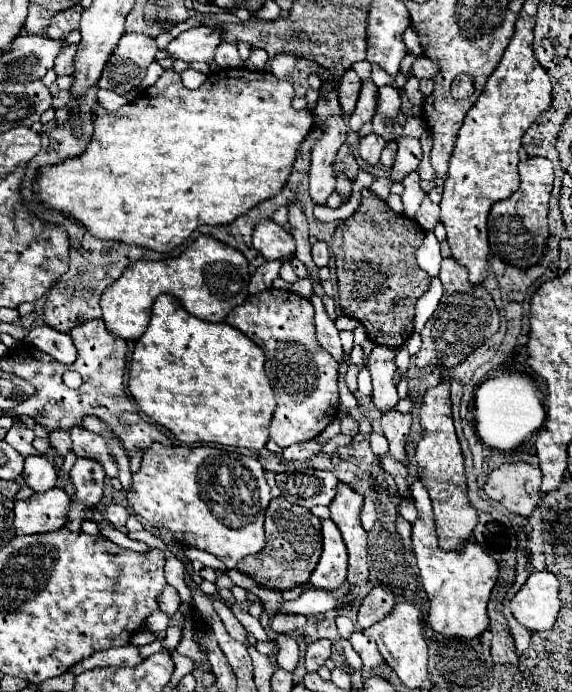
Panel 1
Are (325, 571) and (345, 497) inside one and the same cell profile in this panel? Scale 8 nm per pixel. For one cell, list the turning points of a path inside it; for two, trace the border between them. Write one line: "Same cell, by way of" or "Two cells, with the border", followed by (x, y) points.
Two cells, with the border (330, 518), (338, 525), (338, 528), (340, 528), (340, 532), (342, 532), (342, 538), (344, 539), (344, 544), (346, 544), (348, 553), (347, 580)

